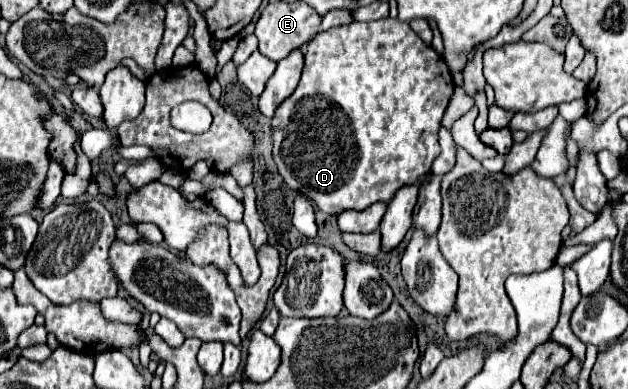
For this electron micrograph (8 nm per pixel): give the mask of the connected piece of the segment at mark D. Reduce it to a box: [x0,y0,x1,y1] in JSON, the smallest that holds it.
[272,18,454,216]

